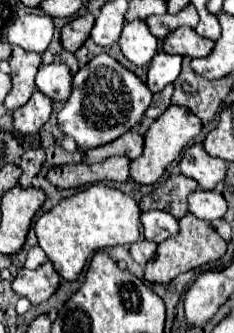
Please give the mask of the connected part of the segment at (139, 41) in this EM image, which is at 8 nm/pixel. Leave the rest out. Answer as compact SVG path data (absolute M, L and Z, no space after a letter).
M133 20L123 26L119 46L129 62L135 66L147 66L157 52L157 38L149 32L143 20Z

